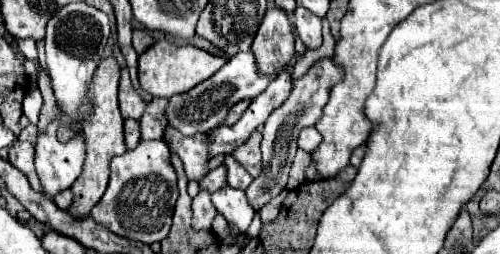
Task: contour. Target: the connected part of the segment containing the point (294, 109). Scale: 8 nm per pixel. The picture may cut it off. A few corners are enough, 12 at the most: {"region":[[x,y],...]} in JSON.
{"region":[[323,58],[293,82],[265,122],[263,170],[247,186],[259,210],[285,190],[299,132],[323,114],[343,78]]}

